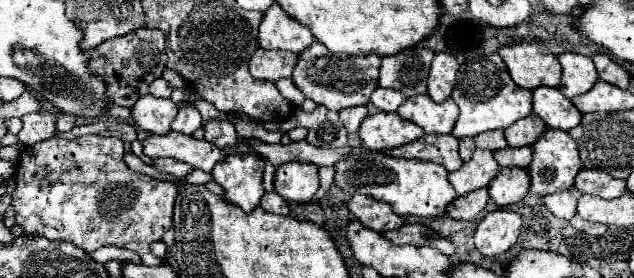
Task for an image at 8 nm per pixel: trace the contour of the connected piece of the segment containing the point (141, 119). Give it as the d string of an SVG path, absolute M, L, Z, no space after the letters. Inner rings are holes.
M154 95L140 97L138 103L132 107L132 121L142 131L150 135L166 135L170 133L170 123L176 117L178 107L172 99L158 99Z

